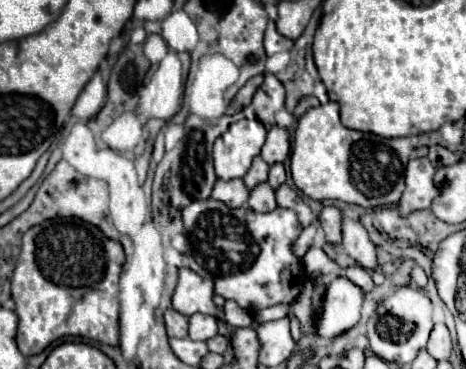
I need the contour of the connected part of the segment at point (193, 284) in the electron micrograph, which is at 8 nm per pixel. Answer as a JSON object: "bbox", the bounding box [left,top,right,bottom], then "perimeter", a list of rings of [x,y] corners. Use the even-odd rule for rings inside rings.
{"bbox":[172,269,218,317],"perimeter":[[[180,269],[178,283],[172,295],[172,307],[186,317],[194,313],[208,313],[218,315],[216,305],[212,303],[212,279],[204,279],[192,269]]]}

